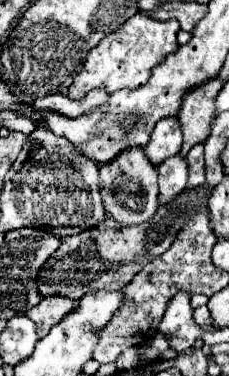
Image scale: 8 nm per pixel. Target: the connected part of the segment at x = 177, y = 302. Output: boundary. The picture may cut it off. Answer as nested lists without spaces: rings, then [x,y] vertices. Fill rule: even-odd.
[[[180,290],[166,308],[166,314],[160,322],[160,332],[170,336],[170,346],[178,352],[184,352],[186,348],[190,348],[196,340],[204,340],[206,342],[206,334],[200,326],[196,326],[196,322],[188,316],[184,316],[184,300],[190,300],[192,292],[190,290]]]

